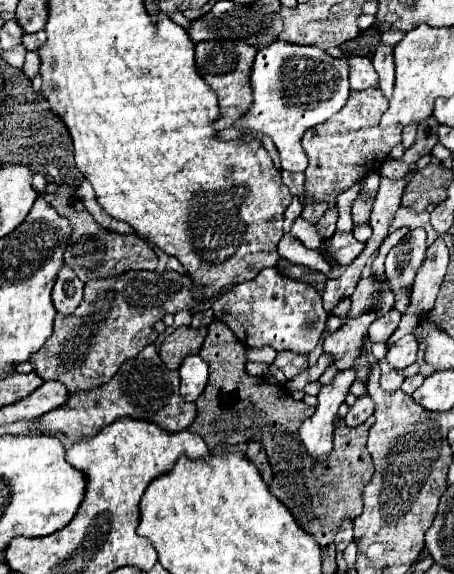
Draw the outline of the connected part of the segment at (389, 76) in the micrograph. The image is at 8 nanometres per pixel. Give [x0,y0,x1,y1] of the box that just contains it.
[373,43,395,97]

